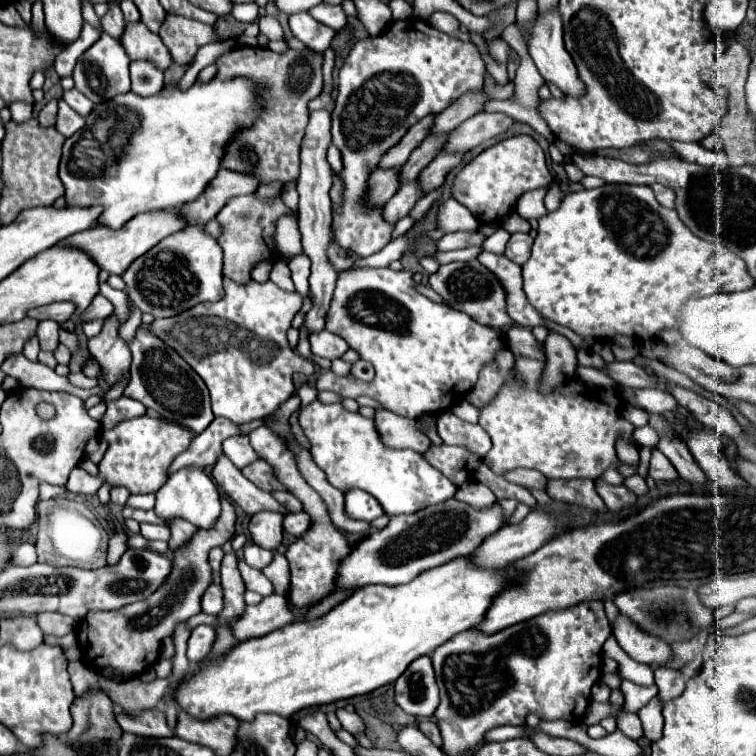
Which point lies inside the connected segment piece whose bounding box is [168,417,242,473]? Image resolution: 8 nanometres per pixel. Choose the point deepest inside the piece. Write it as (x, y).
(205, 449)

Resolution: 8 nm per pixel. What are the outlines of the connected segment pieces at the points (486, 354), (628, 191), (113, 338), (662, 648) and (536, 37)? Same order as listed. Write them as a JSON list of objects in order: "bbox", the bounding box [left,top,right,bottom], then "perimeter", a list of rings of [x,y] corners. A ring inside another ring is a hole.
[{"bbox":[316,267,504,419],"perimeter":[[[372,267],[340,271],[330,311],[326,315],[326,329],[346,339],[346,343],[356,349],[364,361],[370,361],[376,369],[376,377],[370,383],[355,381],[355,378],[349,376],[334,376],[333,379],[333,373],[329,370],[318,379],[316,389],[334,391],[340,397],[352,399],[358,395],[368,395],[388,411],[410,419],[418,419],[422,413],[440,413],[442,409],[450,409],[450,405],[458,405],[462,397],[474,387],[482,365],[492,361],[494,353],[504,347],[504,339],[494,329],[476,323],[462,311],[438,305],[418,293],[412,271]]]},{"bbox":[522,185,754,341],"perimeter":[[[604,185],[598,189],[590,189],[590,191],[578,191],[578,193],[568,193],[562,199],[562,205],[548,213],[546,217],[542,217],[538,227],[538,237],[534,239],[534,247],[532,247],[532,257],[522,265],[522,277],[524,277],[524,293],[526,299],[530,301],[530,305],[546,319],[556,321],[560,325],[570,327],[574,333],[582,335],[582,337],[592,337],[592,339],[610,339],[614,335],[628,335],[634,341],[642,341],[642,339],[652,339],[656,337],[656,333],[660,329],[672,329],[676,325],[676,317],[674,313],[678,311],[678,307],[682,307],[688,299],[694,297],[706,297],[706,295],[714,295],[714,293],[734,293],[734,291],[744,291],[754,287],[754,279],[748,275],[744,261],[734,255],[732,251],[728,251],[724,245],[720,243],[708,243],[696,235],[692,235],[692,231],[680,221],[678,213],[674,209],[666,209],[662,207],[652,189],[650,187],[640,187],[640,185]]]},{"bbox":[88,313,132,385],"perimeter":[[[112,313],[104,319],[102,331],[88,341],[88,349],[92,357],[96,357],[96,361],[100,363],[102,371],[106,373],[106,381],[110,385],[114,385],[118,377],[130,369],[130,361],[132,361],[128,343],[118,333],[120,325],[122,321],[118,319],[116,313]]]},{"bbox":[612,615,672,667],"perimeter":[[[624,615],[618,617],[618,621],[612,627],[612,633],[614,633],[618,645],[638,663],[646,663],[650,667],[664,667],[668,663],[668,659],[672,659],[670,645],[666,645],[658,637],[652,637],[652,635],[640,631]]]},{"bbox":[528,11,586,99],"perimeter":[[[558,11],[554,13],[548,13],[546,17],[536,17],[536,25],[532,29],[532,37],[528,41],[528,53],[530,57],[534,59],[540,75],[544,77],[544,81],[548,83],[554,83],[562,93],[570,95],[570,97],[576,97],[580,99],[582,95],[586,95],[586,85],[584,81],[580,79],[578,75],[578,69],[576,65],[572,63],[572,57],[568,55],[566,47],[564,47],[564,41],[562,41],[562,19],[558,15]]]}]

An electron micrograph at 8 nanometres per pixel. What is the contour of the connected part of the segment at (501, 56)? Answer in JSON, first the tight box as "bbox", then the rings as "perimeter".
{"bbox":[488,39,511,62],"perimeter":[[[503,39],[488,40],[488,52],[497,61],[506,62],[509,59],[511,47]]]}

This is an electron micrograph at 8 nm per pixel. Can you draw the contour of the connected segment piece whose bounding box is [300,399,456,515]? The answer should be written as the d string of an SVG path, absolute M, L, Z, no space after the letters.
M318 399L300 411L300 425L312 445L314 463L326 473L328 481L340 489L362 489L378 499L386 515L416 513L428 505L444 503L454 497L456 487L416 451L388 449L382 445L374 421L360 413L342 409L340 403L324 405Z

